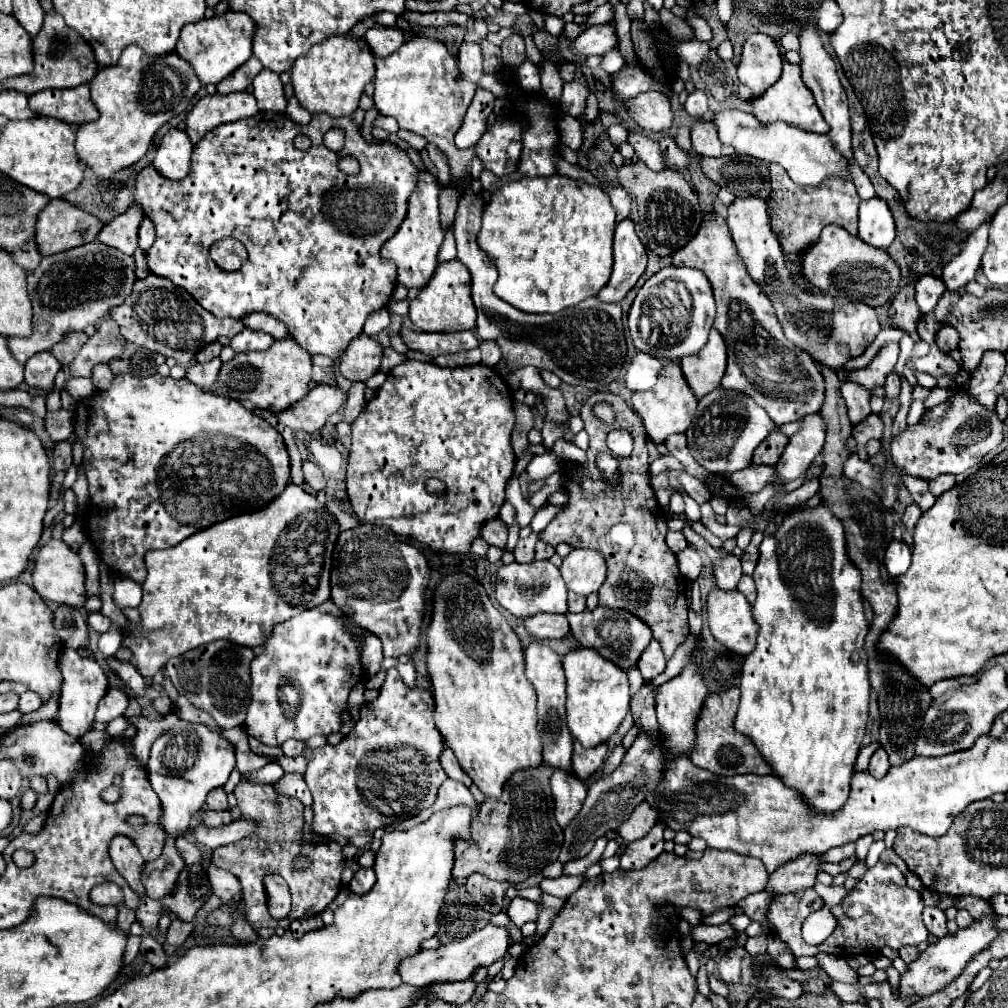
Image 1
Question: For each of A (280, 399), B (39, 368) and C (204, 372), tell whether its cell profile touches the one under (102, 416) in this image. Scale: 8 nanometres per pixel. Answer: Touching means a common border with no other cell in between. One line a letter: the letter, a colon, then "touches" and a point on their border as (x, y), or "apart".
A: touches (230, 397)
B: apart
C: touches (197, 385)

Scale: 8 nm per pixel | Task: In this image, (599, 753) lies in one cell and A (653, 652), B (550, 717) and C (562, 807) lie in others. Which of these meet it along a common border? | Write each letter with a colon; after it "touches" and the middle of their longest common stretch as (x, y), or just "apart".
A: apart
B: touches (571, 755)
C: touches (576, 776)

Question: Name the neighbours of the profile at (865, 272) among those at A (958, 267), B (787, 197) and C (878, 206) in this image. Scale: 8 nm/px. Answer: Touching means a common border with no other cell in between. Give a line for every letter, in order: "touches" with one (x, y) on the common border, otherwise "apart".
A: apart
B: touches (816, 242)
C: touches (869, 243)

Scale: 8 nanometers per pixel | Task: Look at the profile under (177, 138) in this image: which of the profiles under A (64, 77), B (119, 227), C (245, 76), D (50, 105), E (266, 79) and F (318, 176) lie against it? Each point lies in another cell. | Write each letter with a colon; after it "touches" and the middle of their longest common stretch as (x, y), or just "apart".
A: apart
B: apart
C: apart
D: apart
E: apart
F: touches (181, 177)

